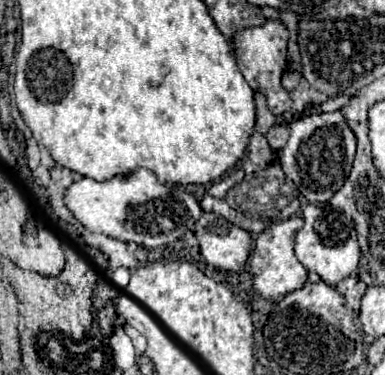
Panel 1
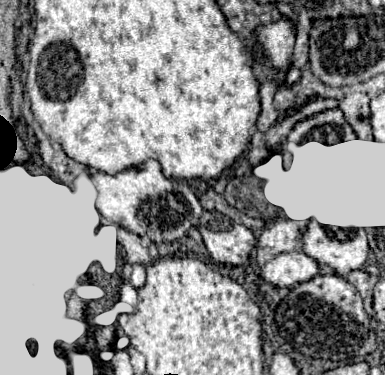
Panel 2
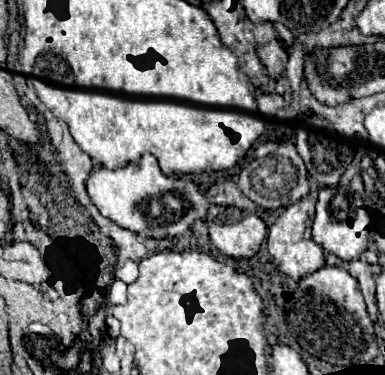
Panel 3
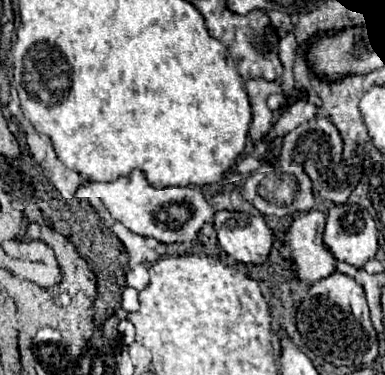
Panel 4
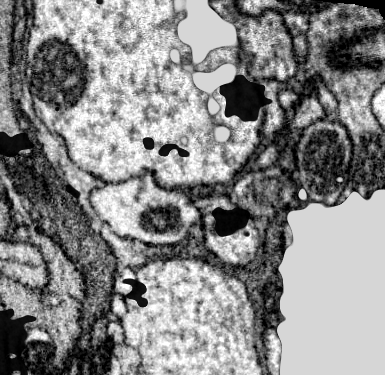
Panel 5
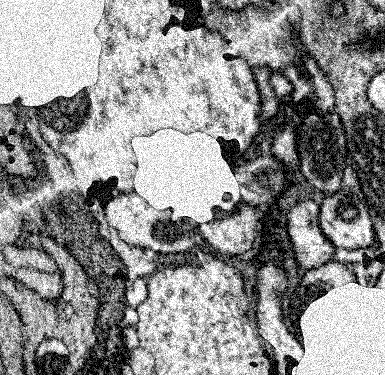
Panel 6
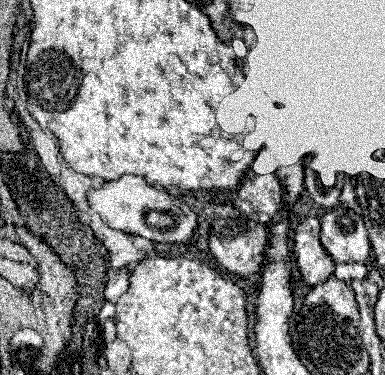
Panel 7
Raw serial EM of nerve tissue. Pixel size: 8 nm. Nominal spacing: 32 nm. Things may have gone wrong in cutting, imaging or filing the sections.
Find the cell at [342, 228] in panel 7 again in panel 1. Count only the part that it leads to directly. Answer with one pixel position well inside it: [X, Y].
[328, 243]

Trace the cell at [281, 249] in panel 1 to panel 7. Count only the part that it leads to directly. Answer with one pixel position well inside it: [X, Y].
[316, 265]

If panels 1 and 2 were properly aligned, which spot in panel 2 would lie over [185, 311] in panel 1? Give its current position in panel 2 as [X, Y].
[198, 303]

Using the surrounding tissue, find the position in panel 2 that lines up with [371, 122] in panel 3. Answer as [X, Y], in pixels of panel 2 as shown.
[377, 104]

